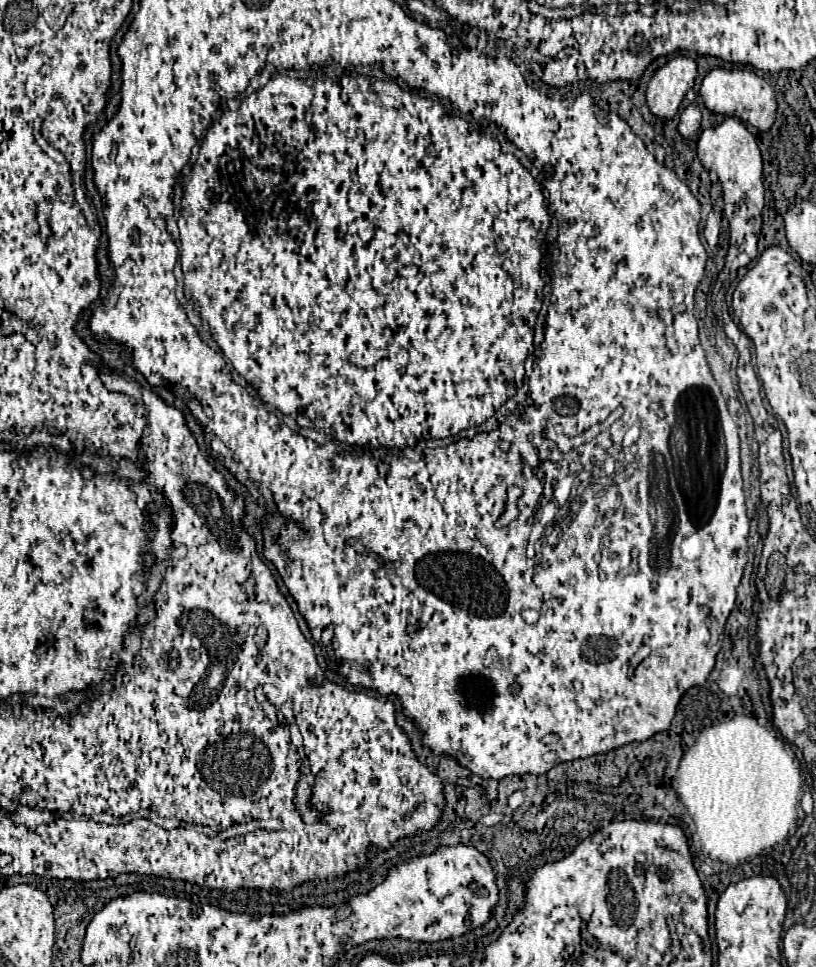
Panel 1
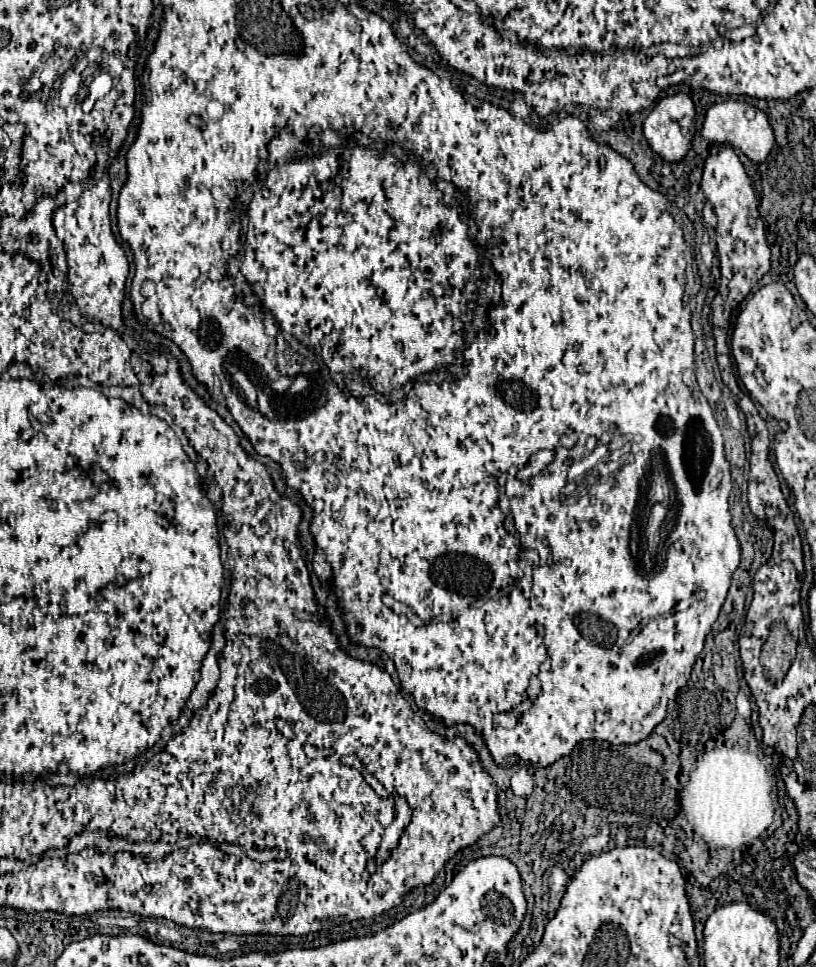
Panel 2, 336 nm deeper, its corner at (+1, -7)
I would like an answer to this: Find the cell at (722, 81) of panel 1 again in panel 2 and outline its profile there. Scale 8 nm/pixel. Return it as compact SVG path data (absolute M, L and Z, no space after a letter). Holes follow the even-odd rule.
M732 99L724 103L716 103L714 107L708 109L704 127L702 127L702 137L714 145L726 143L734 149L740 149L752 163L766 161L766 157L774 147L774 133L768 123L768 117L762 111L746 105L744 101L732 101Z

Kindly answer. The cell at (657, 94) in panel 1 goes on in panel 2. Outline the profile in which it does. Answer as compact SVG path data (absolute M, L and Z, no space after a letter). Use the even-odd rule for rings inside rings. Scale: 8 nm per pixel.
M678 93L660 99L644 121L644 137L650 149L664 161L682 161L692 145L692 137L684 137L678 125L686 115L694 117L694 103L688 95Z

